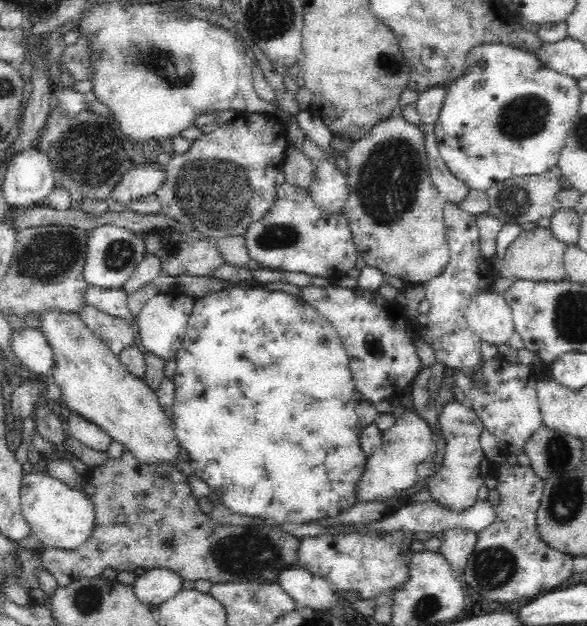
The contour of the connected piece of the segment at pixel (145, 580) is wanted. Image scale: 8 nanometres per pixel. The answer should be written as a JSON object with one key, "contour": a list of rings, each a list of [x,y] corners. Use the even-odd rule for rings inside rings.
{"contour":[[[156,568],[136,577],[132,587],[142,603],[151,603],[157,607],[182,590],[182,581],[178,572]]]}

